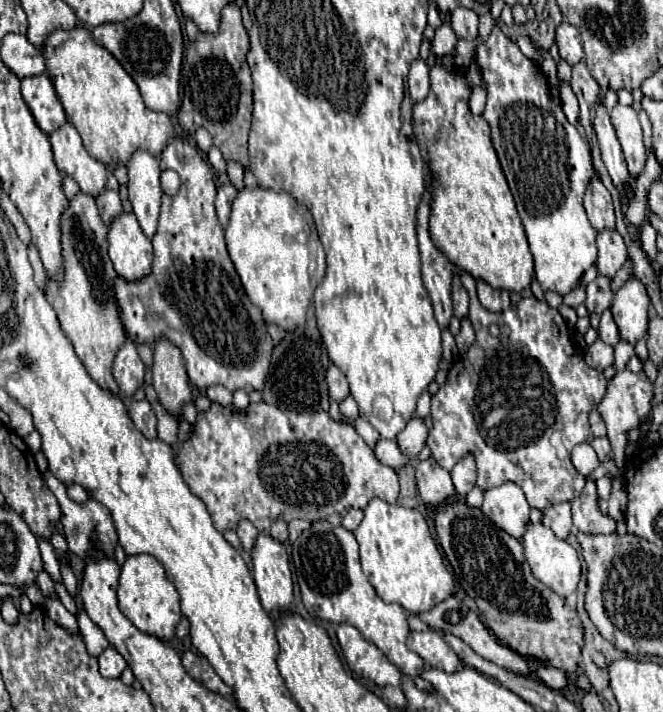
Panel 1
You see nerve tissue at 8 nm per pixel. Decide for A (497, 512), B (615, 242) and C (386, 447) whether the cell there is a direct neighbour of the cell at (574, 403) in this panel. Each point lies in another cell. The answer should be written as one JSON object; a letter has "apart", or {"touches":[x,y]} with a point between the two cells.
{"A":{"touches":[516,484]},"B":"apart","C":"apart"}

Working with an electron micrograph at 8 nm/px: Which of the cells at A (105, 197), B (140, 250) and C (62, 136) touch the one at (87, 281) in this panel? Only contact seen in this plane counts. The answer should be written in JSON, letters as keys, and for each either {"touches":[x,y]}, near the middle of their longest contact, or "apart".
{"A":{"touches":[99,214]},"B":{"touches":[108,253]},"C":{"touches":[88,194]}}

